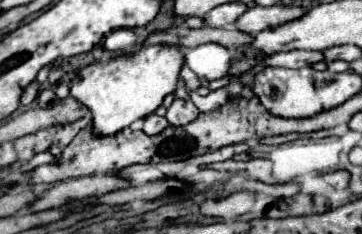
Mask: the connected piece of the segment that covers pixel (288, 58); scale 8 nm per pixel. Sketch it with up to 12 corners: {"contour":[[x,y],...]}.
{"contour":[[280,52],[258,62],[266,66],[304,68],[322,62],[322,52]]}

